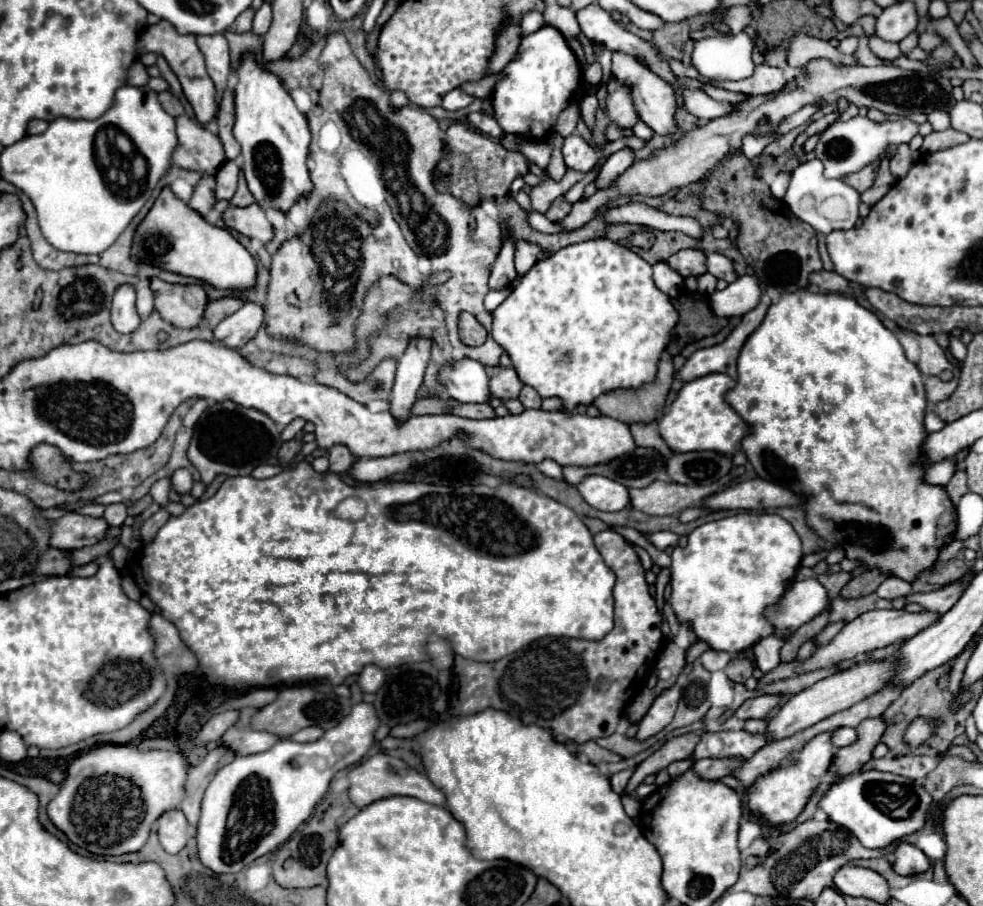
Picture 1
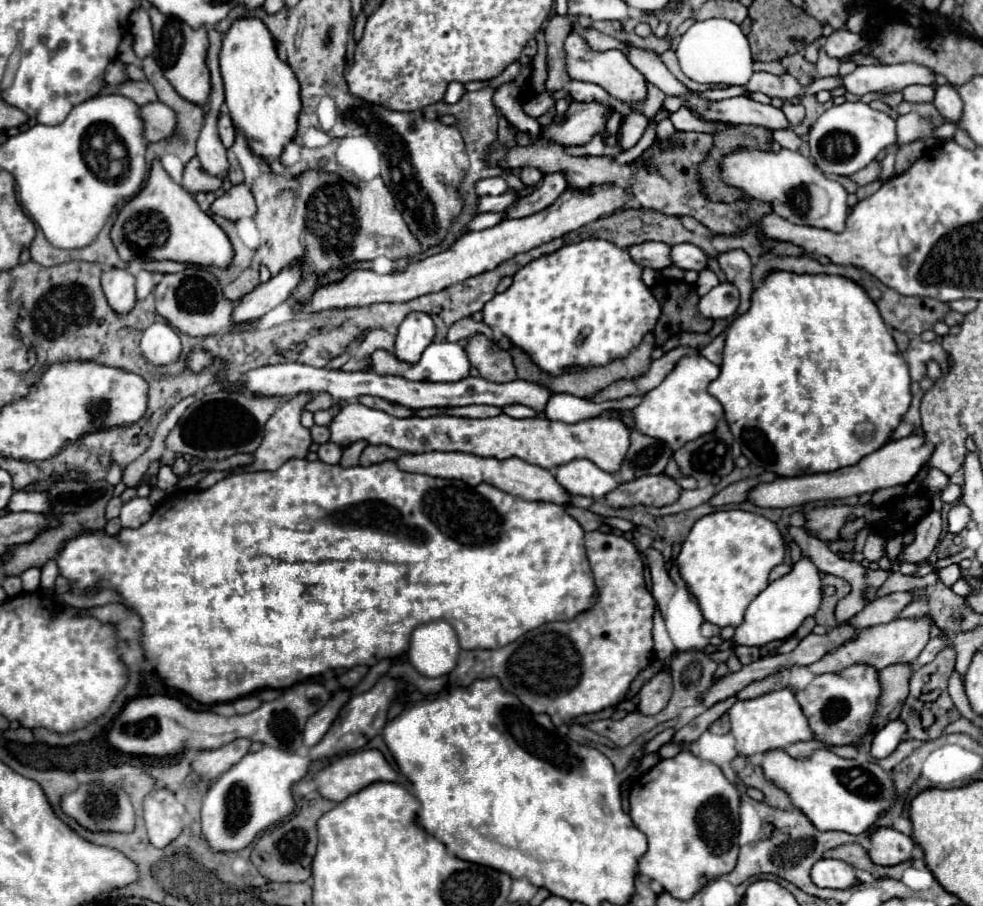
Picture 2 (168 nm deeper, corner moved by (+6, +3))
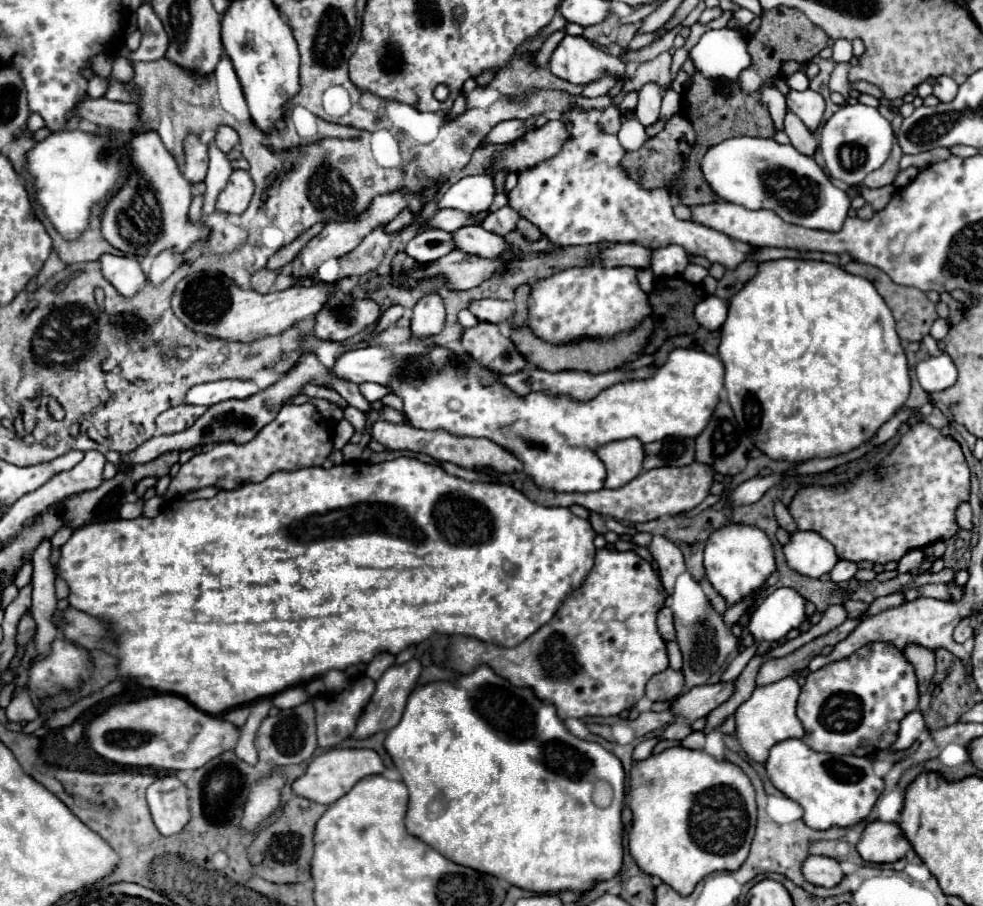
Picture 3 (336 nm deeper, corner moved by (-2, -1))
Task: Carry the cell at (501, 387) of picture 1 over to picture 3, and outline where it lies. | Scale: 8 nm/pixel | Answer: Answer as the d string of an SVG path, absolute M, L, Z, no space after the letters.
M479 321L475 327L463 329L461 345L481 365L503 375L517 373L527 365L525 357L517 353L513 341L501 333L499 325L487 321Z

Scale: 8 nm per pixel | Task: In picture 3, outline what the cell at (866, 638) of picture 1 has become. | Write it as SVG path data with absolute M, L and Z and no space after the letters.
M715 683L715 685L701 685L697 689L689 689L683 695L679 695L669 709L677 713L677 717L685 719L699 719L707 717L715 707L719 707L723 701L727 701L733 693L733 683Z

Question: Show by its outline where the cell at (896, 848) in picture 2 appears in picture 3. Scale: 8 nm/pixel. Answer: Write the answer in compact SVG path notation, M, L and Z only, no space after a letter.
M871 821L865 825L857 843L859 855L869 863L893 863L905 857L911 849L897 823Z

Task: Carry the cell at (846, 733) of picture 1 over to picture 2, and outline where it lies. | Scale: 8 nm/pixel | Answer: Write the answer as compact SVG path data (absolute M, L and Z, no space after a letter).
M781 689L773 691L749 701L737 701L729 711L729 721L731 721L731 733L735 737L735 749L739 755L755 755L755 753L765 753L773 749L785 749L791 743L797 741L811 741L813 731L809 729L809 721L801 707L797 705L797 699L793 691Z

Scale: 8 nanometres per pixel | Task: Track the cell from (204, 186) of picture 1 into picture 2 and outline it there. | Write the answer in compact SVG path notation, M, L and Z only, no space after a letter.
M193 157L187 165L185 165L185 173L183 173L183 187L191 193L197 195L201 191L217 191L221 187L221 179L213 177L209 173L205 173L205 169L201 169L201 163L197 161L197 157Z

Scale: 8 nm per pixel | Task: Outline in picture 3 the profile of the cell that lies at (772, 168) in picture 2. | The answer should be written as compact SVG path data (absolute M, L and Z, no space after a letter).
M733 137L707 149L701 173L709 187L723 199L745 209L769 209L783 221L807 229L839 231L849 211L849 197L837 189L823 169L801 155L793 145L781 145L763 137Z

